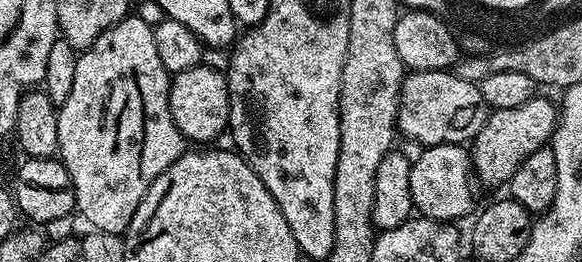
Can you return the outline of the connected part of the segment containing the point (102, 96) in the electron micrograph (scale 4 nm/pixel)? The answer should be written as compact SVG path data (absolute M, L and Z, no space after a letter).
M123 18L77 57L70 96L58 107L58 157L70 172L79 217L84 217L92 230L123 235L150 184L185 153L186 139L170 116L169 81L168 70L158 60L153 23L144 18Z

